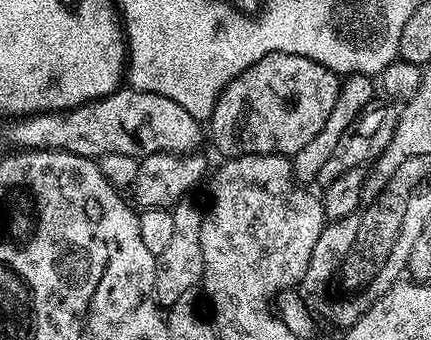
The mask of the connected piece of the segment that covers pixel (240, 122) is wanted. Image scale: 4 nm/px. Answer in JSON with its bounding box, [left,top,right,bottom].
[209,55,340,158]

